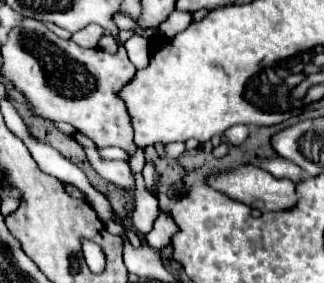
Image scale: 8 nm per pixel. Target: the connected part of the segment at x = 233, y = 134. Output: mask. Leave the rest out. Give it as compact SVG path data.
M234 126L234 128L230 128L230 130L226 132L226 138L228 138L234 146L240 146L240 144L246 142L248 130L242 130L242 126Z

